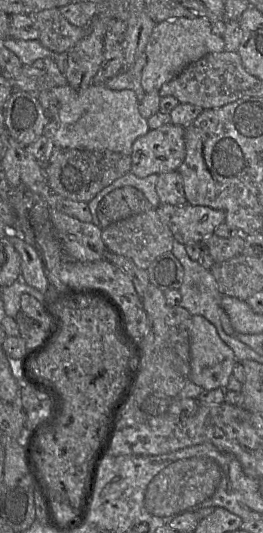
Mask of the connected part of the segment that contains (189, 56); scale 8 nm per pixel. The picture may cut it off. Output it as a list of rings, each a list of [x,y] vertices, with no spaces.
[[[180,17],[157,23],[144,51],[147,62],[142,70],[141,86],[145,92],[159,91],[191,63],[207,54],[222,51],[224,40],[211,32],[211,21],[205,17]]]

